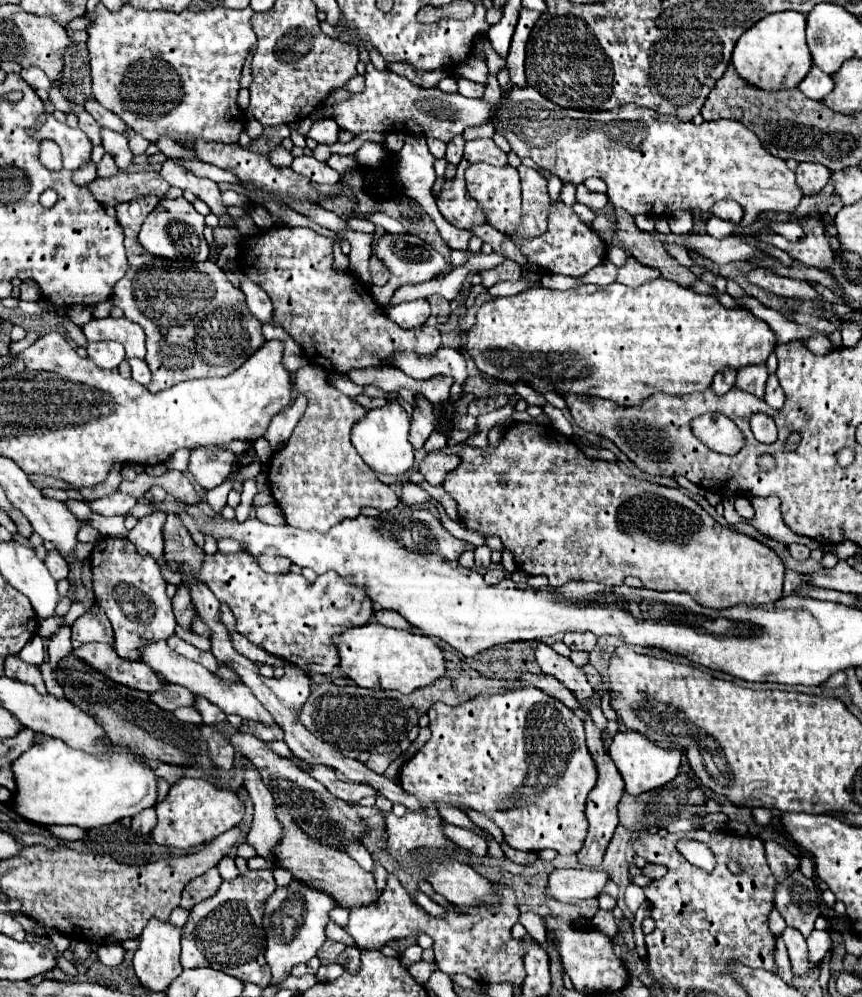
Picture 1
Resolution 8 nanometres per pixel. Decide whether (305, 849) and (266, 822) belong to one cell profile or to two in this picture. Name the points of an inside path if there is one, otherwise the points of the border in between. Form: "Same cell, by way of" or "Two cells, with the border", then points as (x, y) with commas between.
Two cells, with the border (274, 862), (275, 858), (273, 850), (279, 844), (279, 841), (282, 840), (282, 825), (279, 823), (278, 817), (275, 815), (275, 809), (277, 805)

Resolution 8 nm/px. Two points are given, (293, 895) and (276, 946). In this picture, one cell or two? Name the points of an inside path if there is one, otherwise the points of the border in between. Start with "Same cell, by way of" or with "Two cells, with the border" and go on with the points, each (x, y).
Same cell, by way of (276, 926)

